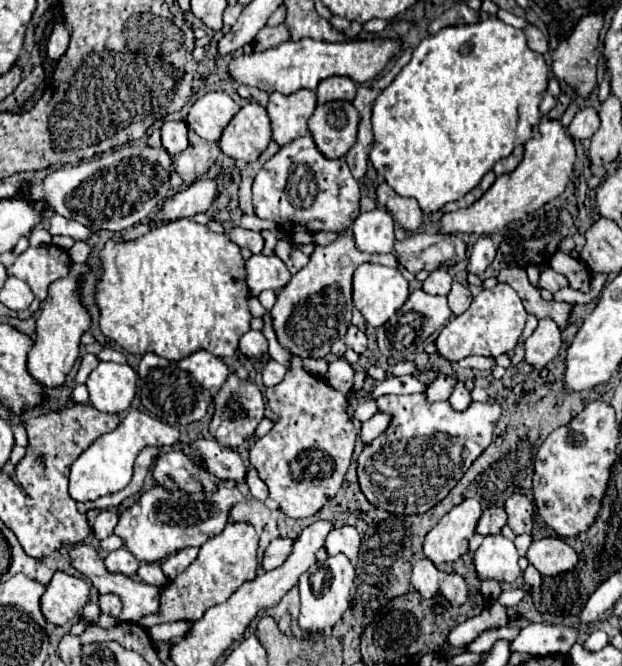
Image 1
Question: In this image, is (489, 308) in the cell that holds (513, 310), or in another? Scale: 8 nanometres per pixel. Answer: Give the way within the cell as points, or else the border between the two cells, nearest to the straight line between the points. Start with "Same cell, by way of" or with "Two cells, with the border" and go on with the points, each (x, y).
Same cell, by way of (501, 309)

